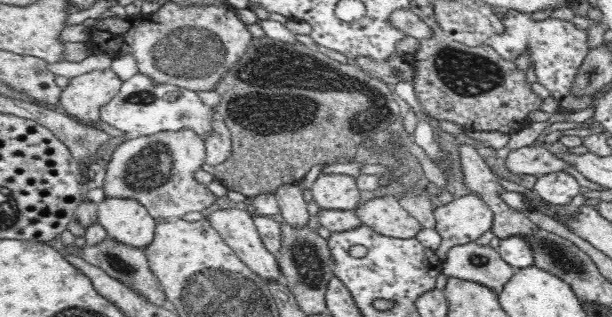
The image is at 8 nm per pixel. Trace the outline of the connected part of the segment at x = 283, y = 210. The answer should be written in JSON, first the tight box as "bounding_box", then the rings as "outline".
{"bounding_box":[274,183,309,227],"outline":[[[281,183],[274,194],[280,209],[280,217],[284,218],[284,221],[293,227],[309,223],[307,202],[298,184]]]}

